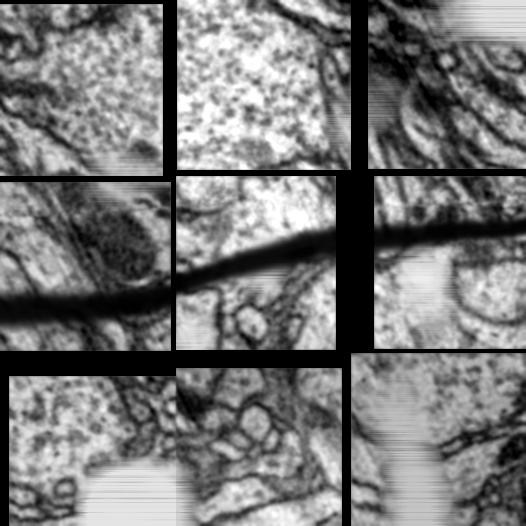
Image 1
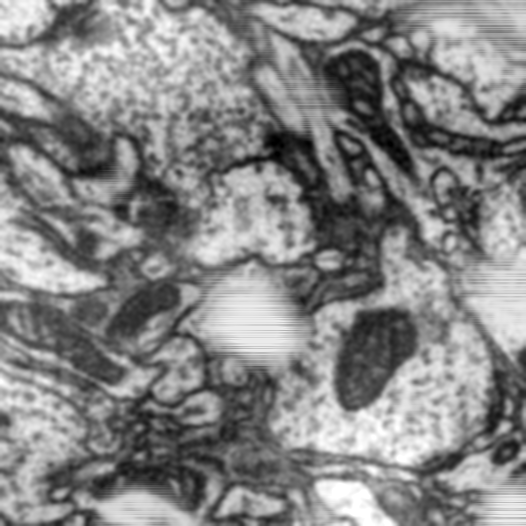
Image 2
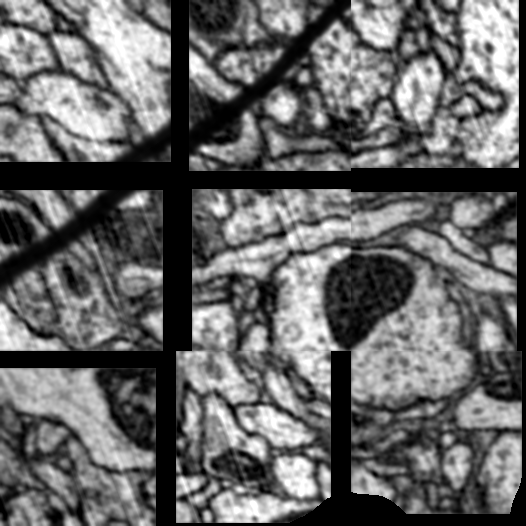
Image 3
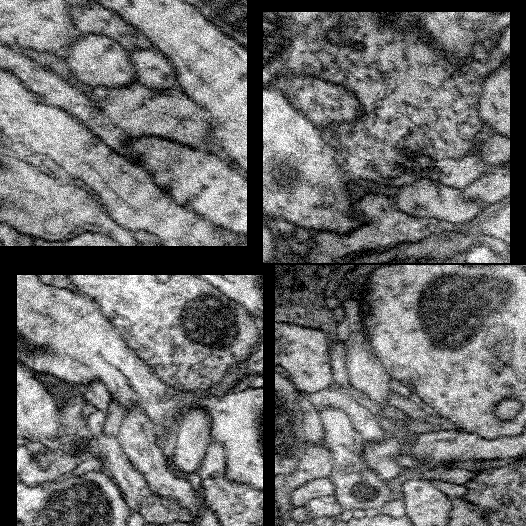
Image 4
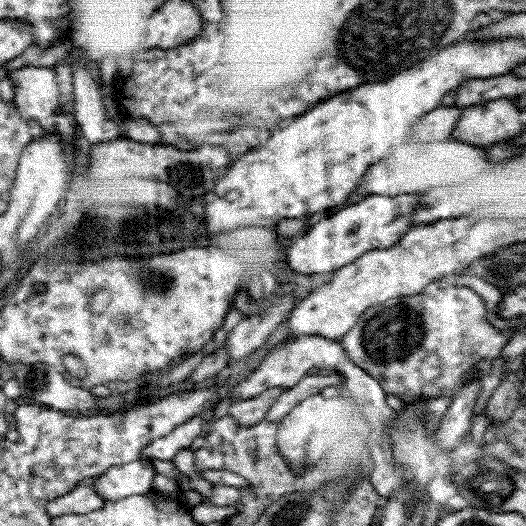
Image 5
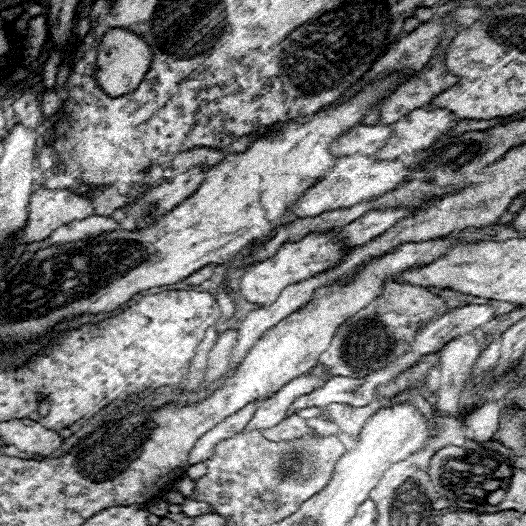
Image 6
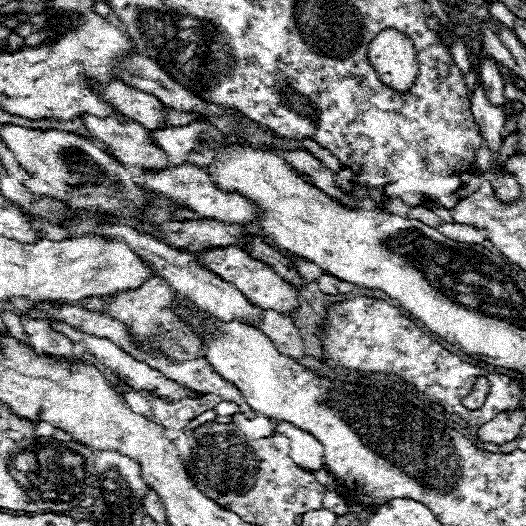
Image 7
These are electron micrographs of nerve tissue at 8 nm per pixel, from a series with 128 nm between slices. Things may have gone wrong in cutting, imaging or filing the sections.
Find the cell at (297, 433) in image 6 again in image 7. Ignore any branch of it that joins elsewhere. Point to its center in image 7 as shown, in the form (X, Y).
(255, 429)

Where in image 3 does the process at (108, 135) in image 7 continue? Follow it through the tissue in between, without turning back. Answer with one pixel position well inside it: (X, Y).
(19, 53)

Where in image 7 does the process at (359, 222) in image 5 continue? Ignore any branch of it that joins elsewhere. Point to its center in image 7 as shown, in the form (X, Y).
(256, 280)

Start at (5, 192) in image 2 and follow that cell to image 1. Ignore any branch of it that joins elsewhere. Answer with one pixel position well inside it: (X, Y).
(14, 200)

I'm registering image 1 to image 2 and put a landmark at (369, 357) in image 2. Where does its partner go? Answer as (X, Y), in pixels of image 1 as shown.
(425, 321)

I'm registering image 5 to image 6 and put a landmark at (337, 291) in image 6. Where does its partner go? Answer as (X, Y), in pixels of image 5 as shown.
(367, 271)

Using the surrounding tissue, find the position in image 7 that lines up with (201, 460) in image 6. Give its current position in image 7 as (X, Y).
(318, 464)

